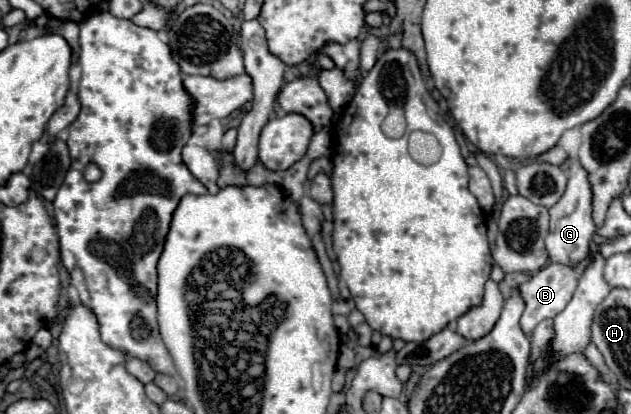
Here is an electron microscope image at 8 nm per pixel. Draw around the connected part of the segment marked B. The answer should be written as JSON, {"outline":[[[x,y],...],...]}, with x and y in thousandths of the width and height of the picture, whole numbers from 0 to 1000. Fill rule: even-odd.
{"outline":[[[930,618],[911,647],[908,643],[889,643],[889,638],[867,638],[851,662],[845,662],[835,681],[819,691],[819,700],[823,700],[823,710],[826,710],[829,729],[832,729],[832,749],[829,749],[829,763],[826,763],[826,792],[829,792],[829,802],[835,812],[845,807],[848,787],[857,773],[880,768],[899,739],[899,725],[905,725],[905,715],[911,705],[911,686],[918,676],[918,657],[924,657],[924,647],[930,643],[930,628],[937,628],[937,618]]]}

